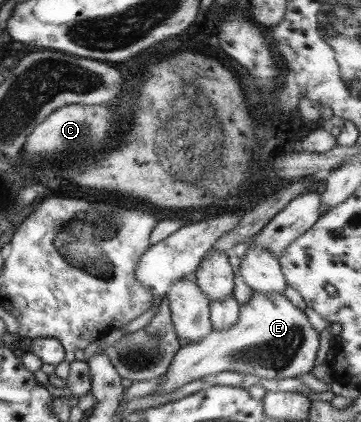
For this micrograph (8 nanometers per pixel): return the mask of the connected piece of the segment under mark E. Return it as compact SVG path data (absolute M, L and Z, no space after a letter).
M252 292L246 302L238 304L238 318L231 327L211 330L196 342L179 346L173 354L166 372L160 376L159 387L151 396L171 396L171 392L181 386L222 371L234 371L245 375L256 375L265 379L283 379L297 377L311 371L319 341L318 332L309 324L302 309L295 307L282 293L262 294Z

